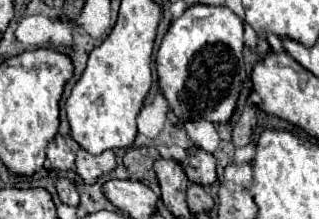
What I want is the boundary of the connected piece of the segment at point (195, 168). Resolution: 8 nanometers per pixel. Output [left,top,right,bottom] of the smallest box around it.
[182,147,216,187]

